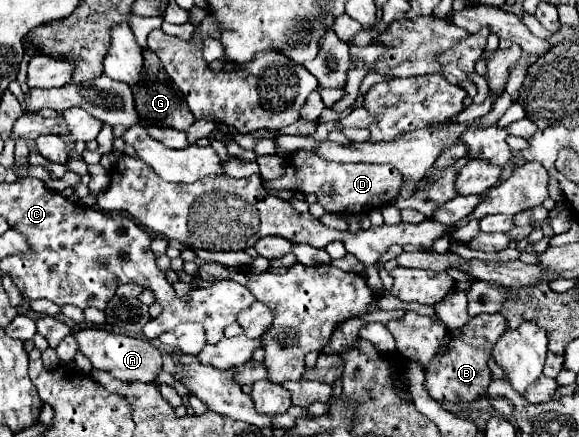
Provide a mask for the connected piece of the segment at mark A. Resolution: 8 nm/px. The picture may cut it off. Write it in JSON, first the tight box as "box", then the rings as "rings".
{"box":[75,327,161,383],"rings":[[[83,327],[75,333],[75,339],[79,343],[79,349],[83,351],[83,355],[91,361],[95,369],[103,369],[121,381],[153,383],[155,377],[161,373],[159,349],[143,339],[129,337],[129,335],[117,335],[117,333],[99,329],[99,327]]]}

